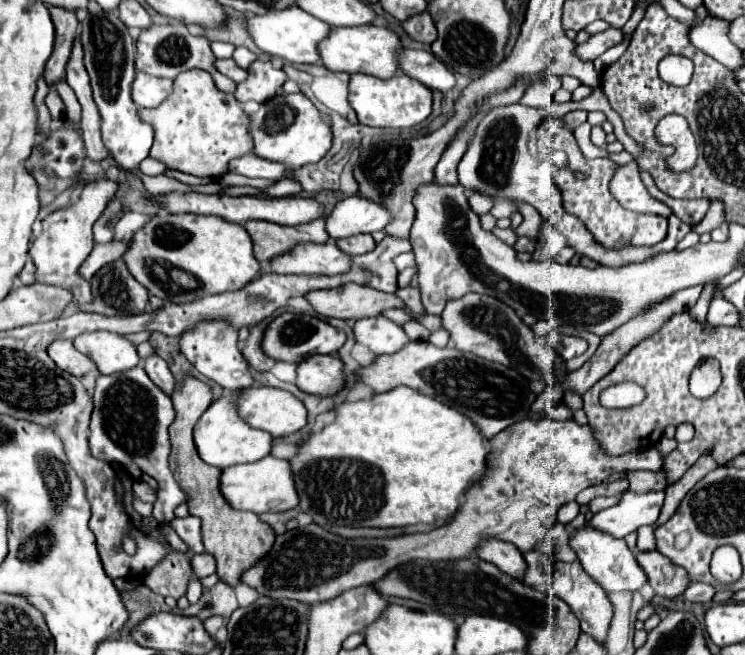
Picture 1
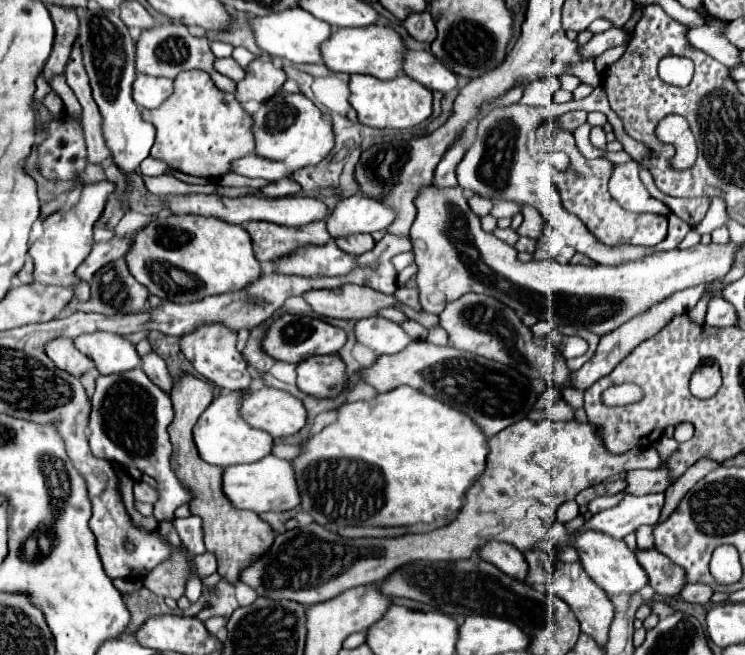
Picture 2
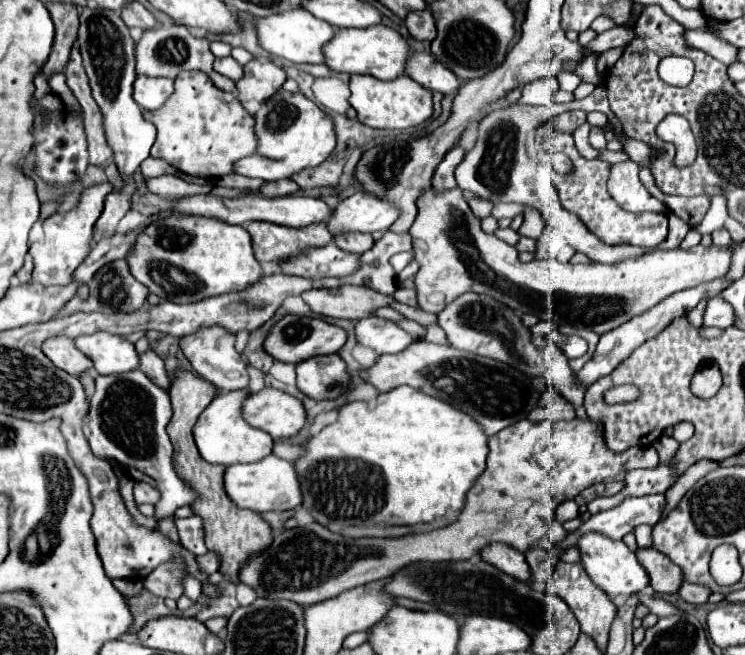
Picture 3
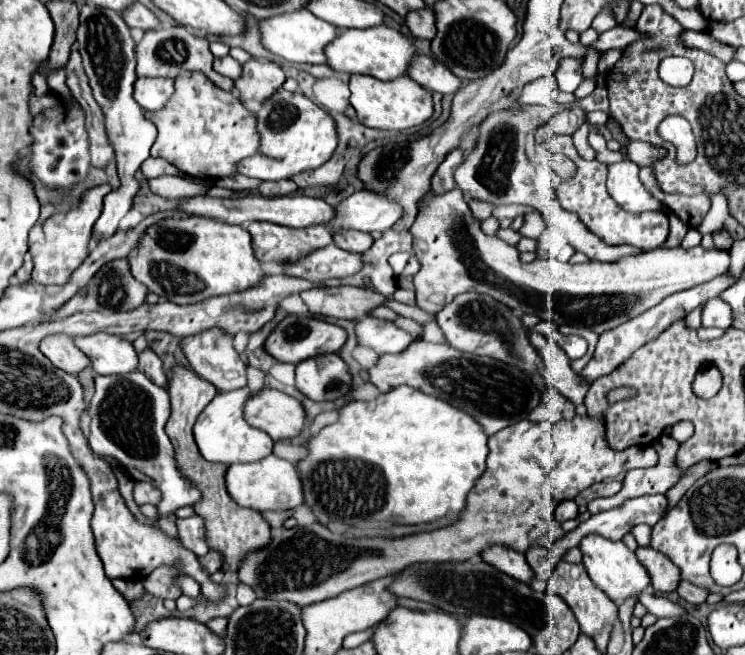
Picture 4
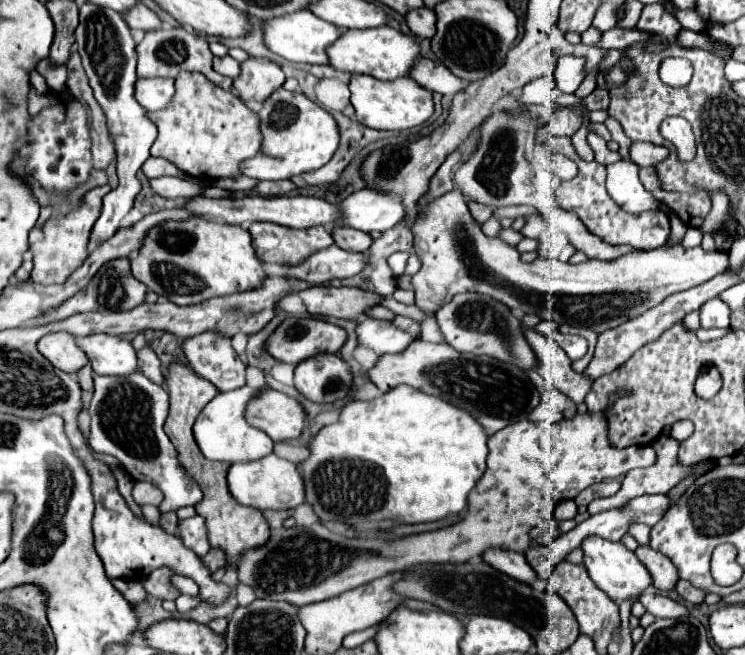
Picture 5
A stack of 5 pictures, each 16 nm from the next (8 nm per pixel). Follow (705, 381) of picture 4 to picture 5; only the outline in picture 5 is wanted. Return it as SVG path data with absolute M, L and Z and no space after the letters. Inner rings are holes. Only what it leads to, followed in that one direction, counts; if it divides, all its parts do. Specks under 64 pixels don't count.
M710 368L706 372L702 372L696 380L696 394L702 396L702 398L712 398L722 386L722 380L720 380L720 374L718 370Z

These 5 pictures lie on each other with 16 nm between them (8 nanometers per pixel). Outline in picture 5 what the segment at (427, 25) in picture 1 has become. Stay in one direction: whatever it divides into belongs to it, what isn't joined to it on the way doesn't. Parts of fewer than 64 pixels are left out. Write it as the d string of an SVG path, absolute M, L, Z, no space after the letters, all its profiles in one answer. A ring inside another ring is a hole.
M422 6L422 8L416 8L416 10L410 10L406 14L406 24L410 26L410 30L420 36L420 38L432 38L434 32L436 32L436 14Z

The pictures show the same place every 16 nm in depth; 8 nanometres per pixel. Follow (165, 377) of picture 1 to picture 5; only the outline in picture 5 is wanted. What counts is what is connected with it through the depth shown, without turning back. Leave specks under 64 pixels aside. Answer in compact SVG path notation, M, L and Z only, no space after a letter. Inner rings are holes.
M144 346L144 348L140 348L140 350L136 352L136 356L138 356L138 370L140 370L144 376L148 376L152 382L162 384L162 380L164 380L164 376L162 376L162 366L160 366L160 360L158 360L158 356L154 354L154 350L152 350L150 346Z

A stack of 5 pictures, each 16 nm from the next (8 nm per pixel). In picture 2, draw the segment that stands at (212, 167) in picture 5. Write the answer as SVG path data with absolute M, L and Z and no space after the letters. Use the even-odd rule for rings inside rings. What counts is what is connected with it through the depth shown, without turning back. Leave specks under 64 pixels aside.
M202 70L180 72L174 80L172 96L156 110L142 110L142 118L156 128L152 158L164 160L174 170L202 178L222 178L232 172L232 160L254 154L252 116L242 108L234 94L220 92Z

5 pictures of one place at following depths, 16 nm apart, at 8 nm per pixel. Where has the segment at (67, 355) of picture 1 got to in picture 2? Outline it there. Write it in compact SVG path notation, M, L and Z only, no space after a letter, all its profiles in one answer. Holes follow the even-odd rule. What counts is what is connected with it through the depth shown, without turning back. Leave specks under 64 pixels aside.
M56 338L56 340L50 340L46 346L44 346L44 352L46 356L58 366L62 368L64 372L72 374L72 376L82 376L84 372L92 370L94 364L88 356L84 356L70 338Z

